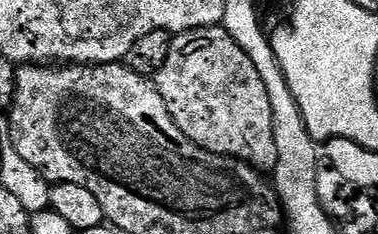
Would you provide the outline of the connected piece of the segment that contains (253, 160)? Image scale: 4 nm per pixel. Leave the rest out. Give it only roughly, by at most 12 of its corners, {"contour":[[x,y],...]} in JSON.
{"contour":[[227,28],[176,34],[153,79],[201,149],[274,172],[269,89]]}

